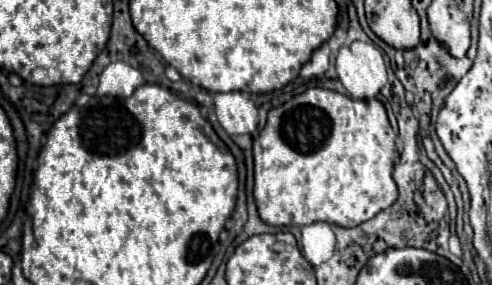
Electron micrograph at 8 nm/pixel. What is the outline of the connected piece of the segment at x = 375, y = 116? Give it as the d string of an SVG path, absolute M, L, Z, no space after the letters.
M309 88L303 94L281 104L279 108L269 110L267 124L263 126L257 140L253 142L253 156L255 156L255 190L253 190L253 194L255 194L257 210L259 210L261 220L271 226L307 226L313 222L329 222L329 224L339 224L339 226L351 228L351 226L359 226L361 222L371 220L377 212L389 208L397 200L397 186L391 176L393 158L395 158L395 132L387 120L385 106L375 98L373 100L355 100L355 98L349 98L345 94L339 94L339 92L333 92L327 88Z

